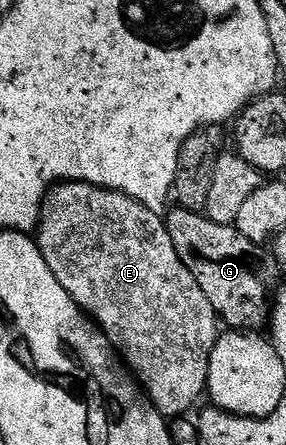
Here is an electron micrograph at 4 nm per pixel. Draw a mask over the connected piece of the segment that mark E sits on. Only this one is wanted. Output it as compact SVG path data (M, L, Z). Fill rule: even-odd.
M62 181L54 185L45 200L41 202L41 220L37 222L35 240L41 249L43 259L47 259L47 267L51 267L55 279L59 279L60 285L63 286L63 291L67 291L67 295L71 295L71 299L75 299L77 306L97 322L97 326L107 335L107 339L113 344L121 360L131 370L150 403L161 412L161 416L166 419L186 416L190 412L188 409L200 397L206 396L209 383L209 360L219 336L219 328L217 329L219 318L217 312L211 307L207 295L203 295L203 287L199 287L199 283L195 283L195 275L191 275L191 271L187 271L183 259L179 259L179 255L175 251L175 243L171 243L169 226L163 220L162 214L147 211L147 207L143 207L143 203L122 193L117 193L113 189L101 189L97 185L88 185L82 181Z

